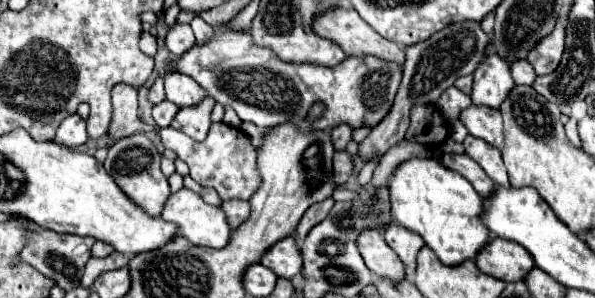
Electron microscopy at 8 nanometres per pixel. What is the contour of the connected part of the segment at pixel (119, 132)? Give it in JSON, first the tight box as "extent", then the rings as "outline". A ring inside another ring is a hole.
{"extent":[108,83,144,141],"outline":[[[118,83],[112,89],[112,123],[108,139],[116,141],[136,131],[144,131],[144,123],[138,119],[138,89],[128,83]]]}

